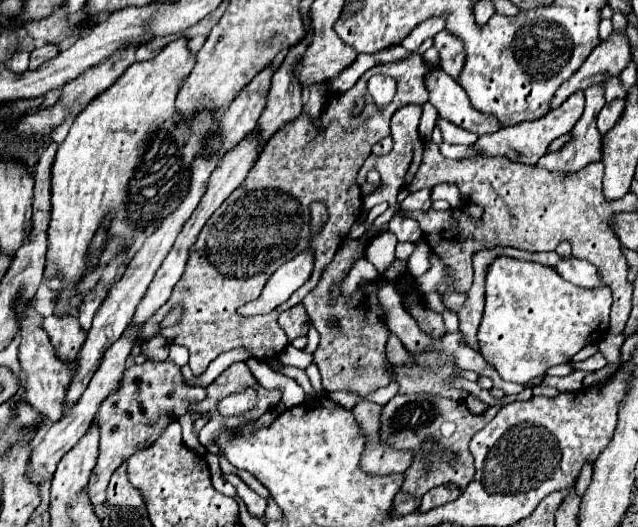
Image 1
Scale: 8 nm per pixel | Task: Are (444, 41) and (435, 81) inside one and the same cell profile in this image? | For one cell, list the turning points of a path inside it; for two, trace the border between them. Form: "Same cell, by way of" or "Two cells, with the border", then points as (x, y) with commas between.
Two cells, with the border (433, 46), (437, 49), (439, 66), (445, 72), (448, 72), (448, 75), (451, 75), (454, 79), (457, 79)

